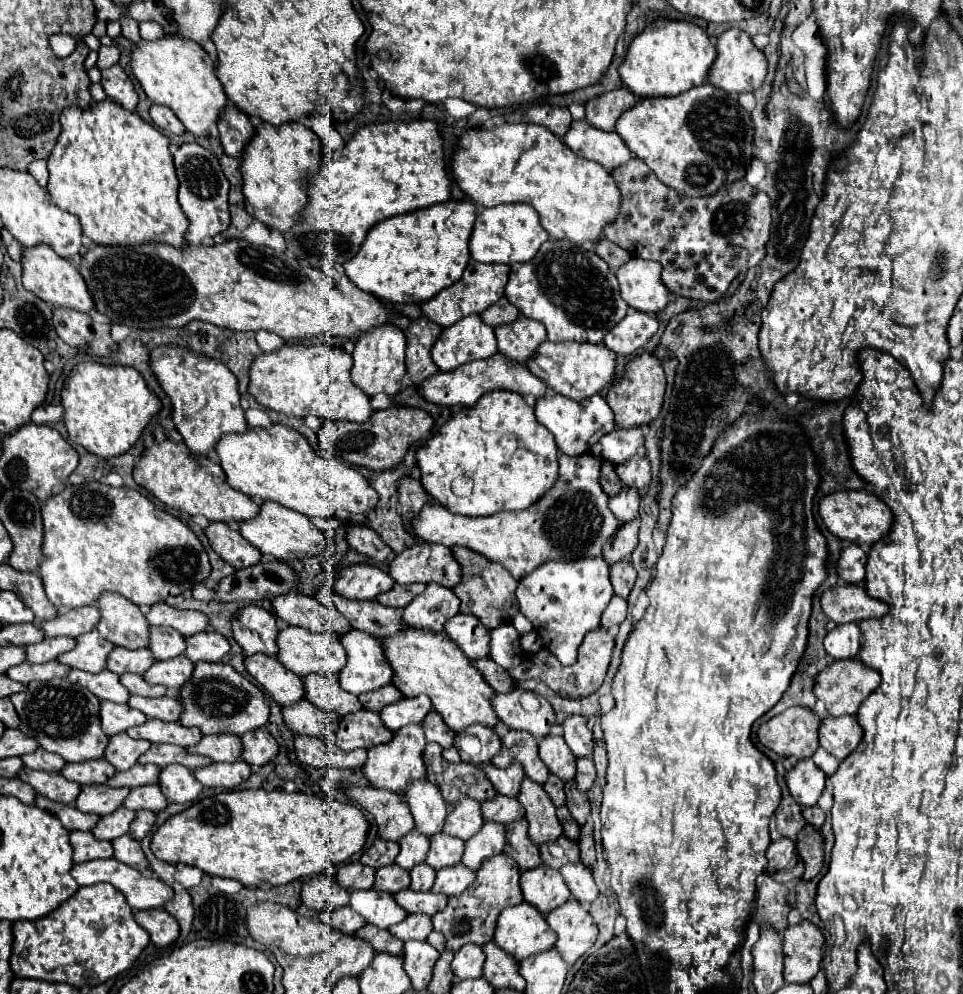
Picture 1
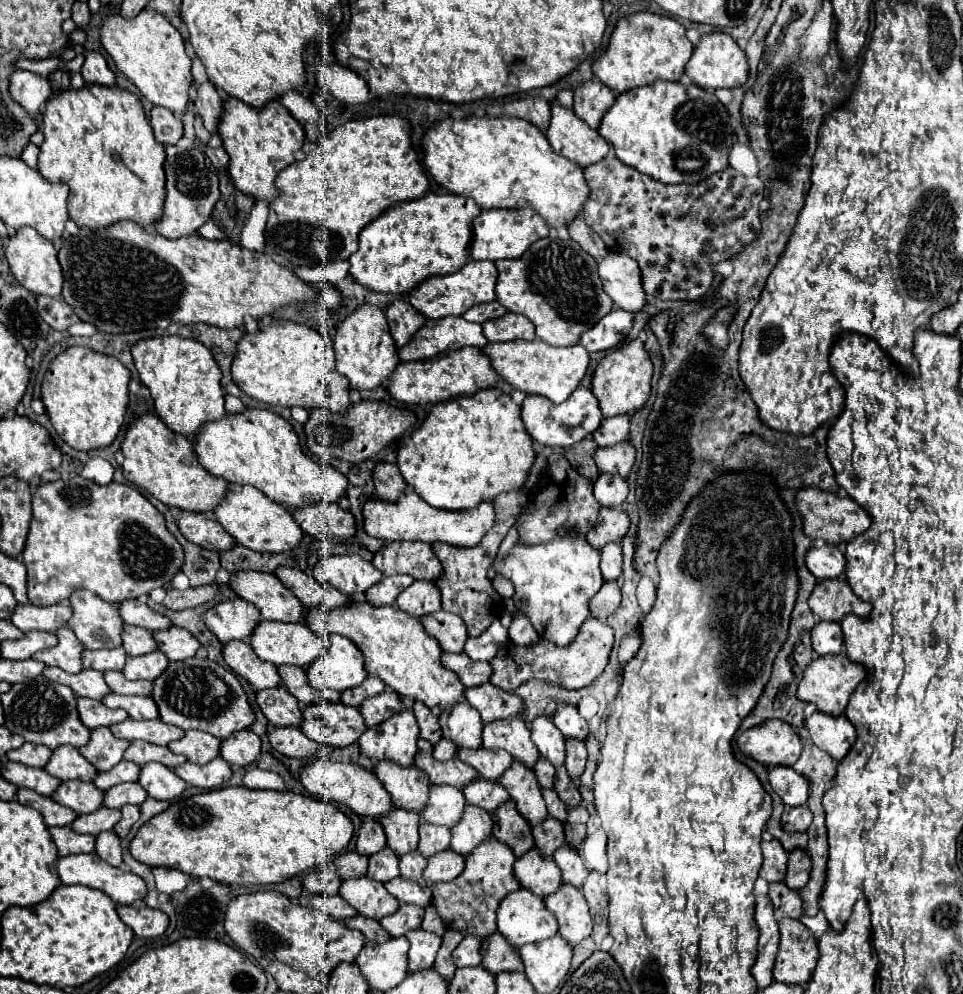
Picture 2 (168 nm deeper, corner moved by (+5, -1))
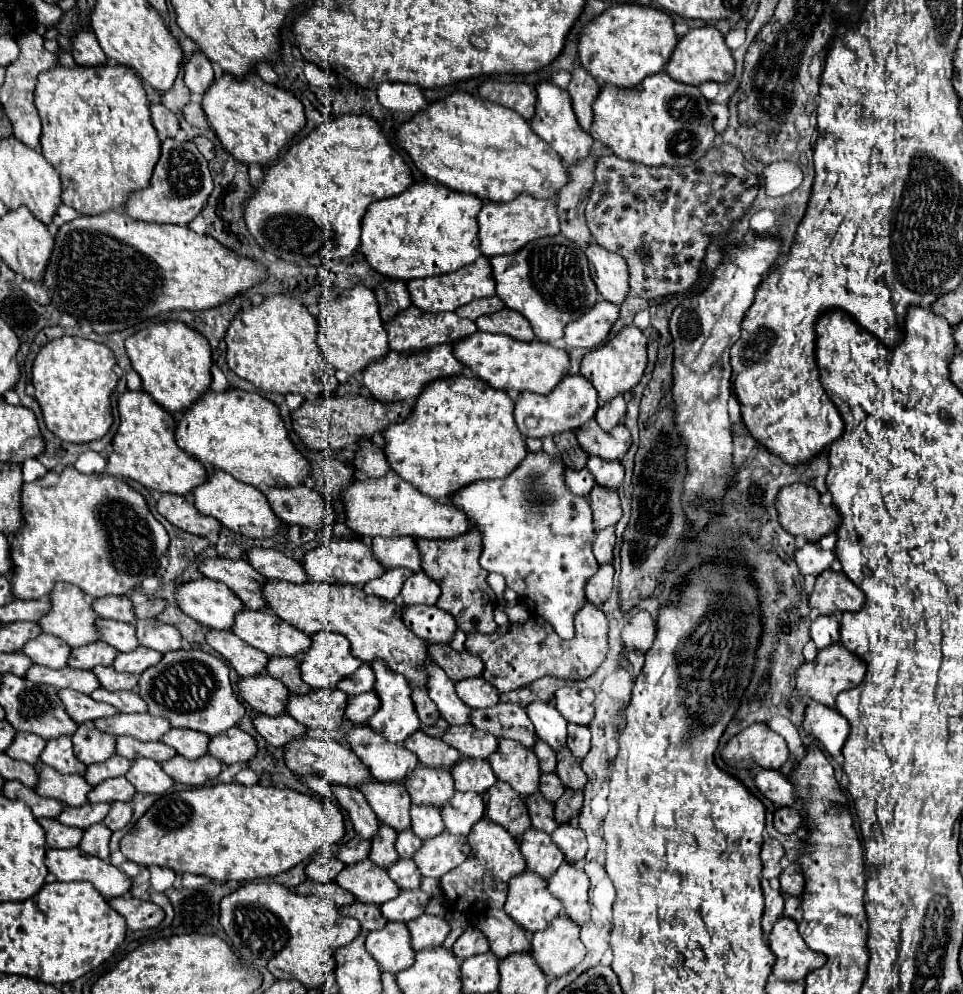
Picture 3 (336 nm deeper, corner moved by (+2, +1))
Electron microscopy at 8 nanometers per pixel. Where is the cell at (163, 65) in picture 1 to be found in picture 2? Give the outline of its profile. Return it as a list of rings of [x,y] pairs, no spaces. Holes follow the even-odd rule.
[[[141,9],[135,17],[123,17],[119,11],[111,11],[107,17],[103,17],[99,33],[101,45],[115,61],[115,67],[127,75],[153,105],[167,107],[181,117],[193,83],[191,59],[185,53],[181,33],[159,11],[153,9]]]

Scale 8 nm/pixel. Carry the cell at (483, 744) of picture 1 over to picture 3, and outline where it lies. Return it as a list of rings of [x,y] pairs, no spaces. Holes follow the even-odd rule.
[[[430,663],[430,681],[428,681],[428,695],[438,705],[438,711],[442,719],[448,725],[470,725],[470,711],[472,707],[466,707],[454,691],[454,681],[434,663]]]

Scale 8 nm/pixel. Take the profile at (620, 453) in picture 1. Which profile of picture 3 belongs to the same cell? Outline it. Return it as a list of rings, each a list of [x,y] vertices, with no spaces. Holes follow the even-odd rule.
[[[618,395],[610,403],[602,403],[594,419],[602,429],[610,431],[620,425],[620,419],[624,419],[624,415],[626,415],[626,401],[622,395]]]

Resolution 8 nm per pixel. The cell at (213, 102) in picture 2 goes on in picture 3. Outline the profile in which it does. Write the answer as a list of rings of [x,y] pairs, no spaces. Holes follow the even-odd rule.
[[[202,53],[192,55],[190,61],[186,63],[184,71],[186,71],[184,73],[184,83],[196,95],[204,95],[210,89],[210,85],[214,83],[212,63]]]

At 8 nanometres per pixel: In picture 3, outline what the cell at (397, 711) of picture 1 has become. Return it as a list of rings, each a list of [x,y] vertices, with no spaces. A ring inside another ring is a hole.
[[[374,691],[362,693],[362,695],[356,695],[356,697],[350,697],[346,717],[352,723],[364,725],[374,715],[374,711],[378,711],[378,707],[380,707],[380,701],[378,701],[378,695]]]

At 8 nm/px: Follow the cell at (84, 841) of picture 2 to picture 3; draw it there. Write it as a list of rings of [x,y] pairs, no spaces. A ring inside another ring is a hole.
[[[38,819],[38,823],[46,831],[46,845],[50,849],[70,849],[78,847],[78,843],[82,841],[84,831],[78,827],[66,827],[56,819]]]

